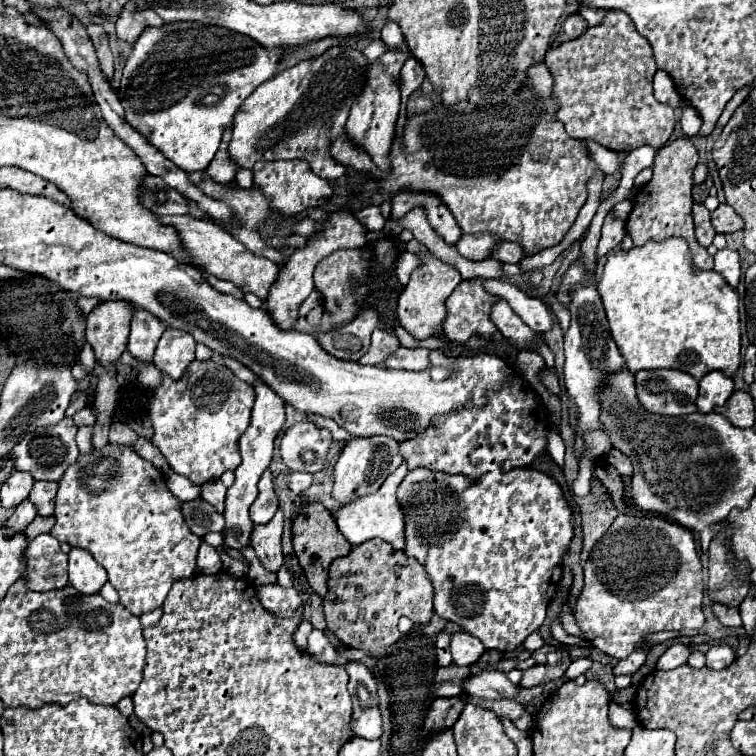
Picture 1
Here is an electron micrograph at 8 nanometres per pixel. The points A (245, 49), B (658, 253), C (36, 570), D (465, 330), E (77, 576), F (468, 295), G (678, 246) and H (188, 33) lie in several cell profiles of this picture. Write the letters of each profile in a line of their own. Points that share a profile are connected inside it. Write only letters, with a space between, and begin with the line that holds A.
A H
B G
C
D F
E

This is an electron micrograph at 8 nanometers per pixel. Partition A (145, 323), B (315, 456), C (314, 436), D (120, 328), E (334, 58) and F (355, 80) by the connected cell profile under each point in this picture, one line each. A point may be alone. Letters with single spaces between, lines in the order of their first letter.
A
B C
D
E F

